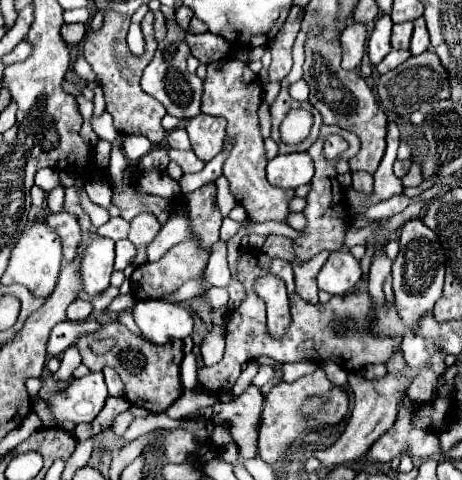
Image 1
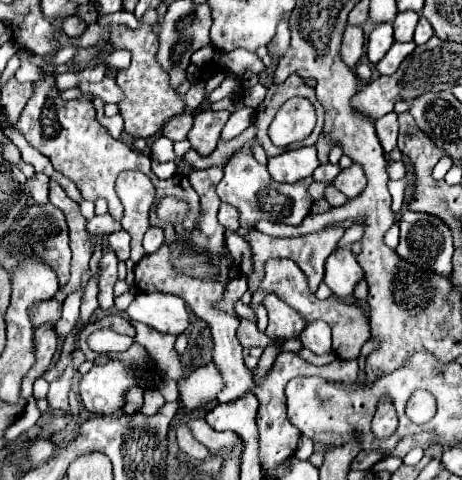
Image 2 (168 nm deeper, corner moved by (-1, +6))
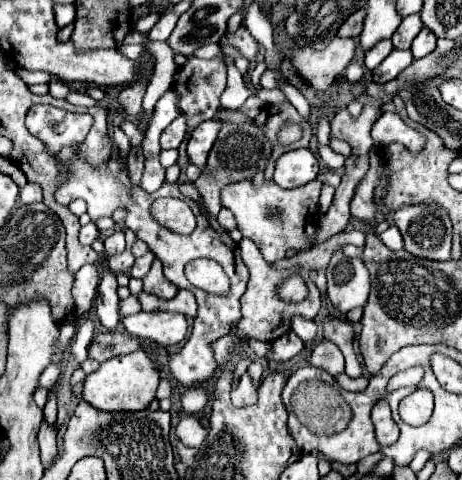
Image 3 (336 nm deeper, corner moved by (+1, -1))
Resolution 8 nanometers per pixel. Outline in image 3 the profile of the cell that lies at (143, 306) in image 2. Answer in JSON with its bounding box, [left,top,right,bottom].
[123,312,187,346]

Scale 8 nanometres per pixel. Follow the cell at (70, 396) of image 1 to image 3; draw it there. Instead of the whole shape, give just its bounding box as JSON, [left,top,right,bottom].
[83,350,159,412]

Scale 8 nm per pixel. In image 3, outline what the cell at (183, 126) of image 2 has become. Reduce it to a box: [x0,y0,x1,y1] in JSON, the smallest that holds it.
[161,114,187,150]

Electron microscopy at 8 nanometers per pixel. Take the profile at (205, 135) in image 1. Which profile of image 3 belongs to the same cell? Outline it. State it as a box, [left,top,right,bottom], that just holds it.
[187,120,221,168]

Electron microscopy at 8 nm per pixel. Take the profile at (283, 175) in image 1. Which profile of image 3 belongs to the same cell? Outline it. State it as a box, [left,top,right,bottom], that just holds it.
[273,148,319,188]

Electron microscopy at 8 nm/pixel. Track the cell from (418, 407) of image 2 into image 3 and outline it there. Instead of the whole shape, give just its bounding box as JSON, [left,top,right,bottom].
[399,388,433,426]

